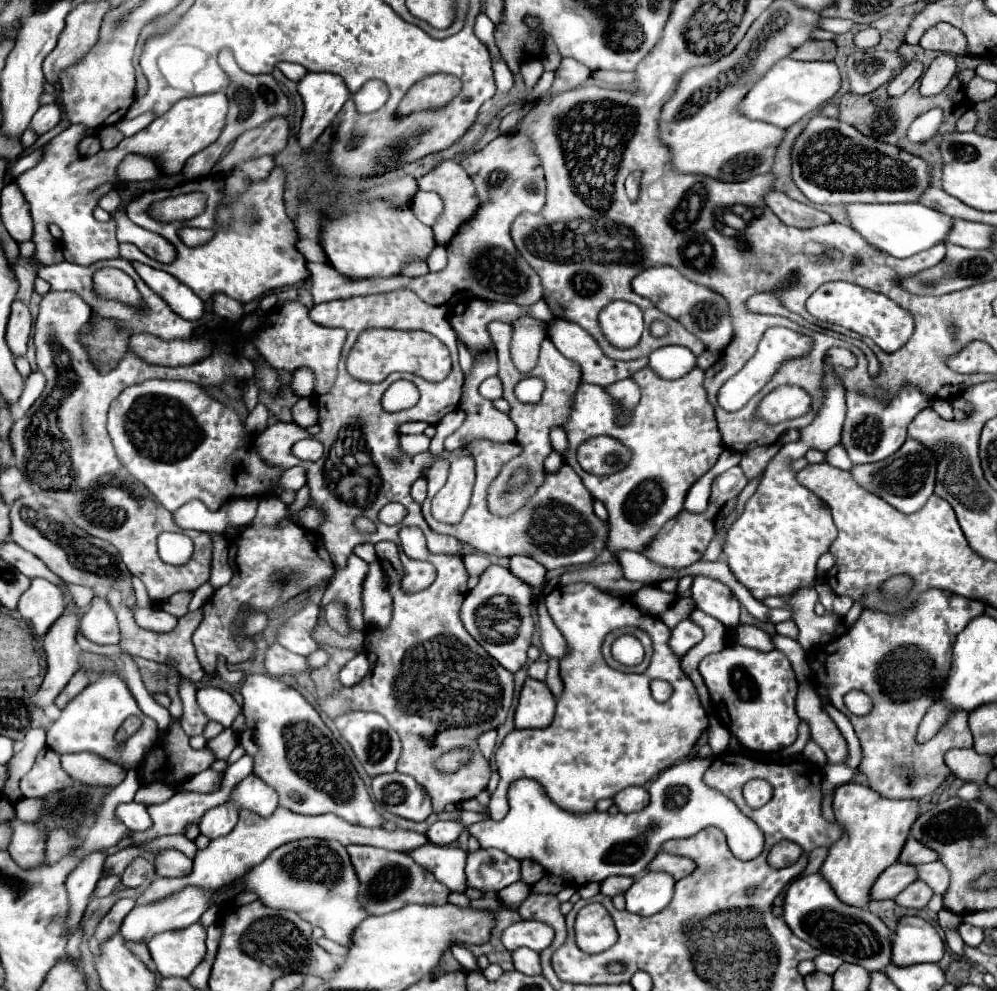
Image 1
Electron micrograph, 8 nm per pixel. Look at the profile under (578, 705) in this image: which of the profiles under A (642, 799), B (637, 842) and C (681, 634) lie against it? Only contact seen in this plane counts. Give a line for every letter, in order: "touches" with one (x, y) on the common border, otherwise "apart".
A: touches (627, 787)
B: touches (546, 795)
C: touches (670, 647)

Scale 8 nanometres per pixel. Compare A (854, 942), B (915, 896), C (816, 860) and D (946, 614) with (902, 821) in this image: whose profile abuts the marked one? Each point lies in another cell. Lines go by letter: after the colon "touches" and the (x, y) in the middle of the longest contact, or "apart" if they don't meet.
A: touches (836, 894)
B: apart
C: touches (824, 859)
D: touches (889, 797)

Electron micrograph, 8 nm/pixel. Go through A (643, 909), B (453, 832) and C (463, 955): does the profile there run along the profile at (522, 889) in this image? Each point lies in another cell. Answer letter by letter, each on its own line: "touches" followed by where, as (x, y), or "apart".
A: apart
B: apart
C: apart

